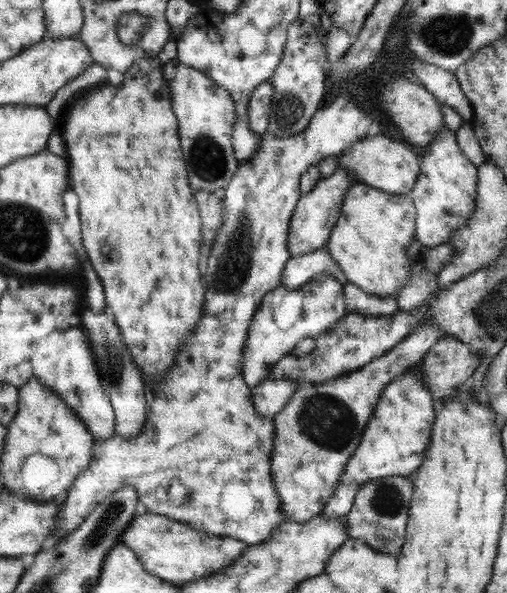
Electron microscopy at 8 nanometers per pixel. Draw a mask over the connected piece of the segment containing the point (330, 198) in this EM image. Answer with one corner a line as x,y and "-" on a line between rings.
336,168
328,177
320,178
308,193
301,193
292,216
288,221
286,235
286,251
289,257
312,253
324,248
328,242
328,235
334,228
336,216
340,215
340,206
346,190
356,183
355,177
345,169

